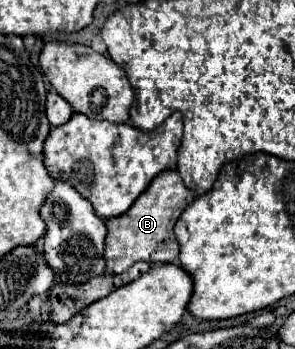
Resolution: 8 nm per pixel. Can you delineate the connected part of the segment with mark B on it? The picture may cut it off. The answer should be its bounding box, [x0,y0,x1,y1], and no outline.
[106,169,194,273]

